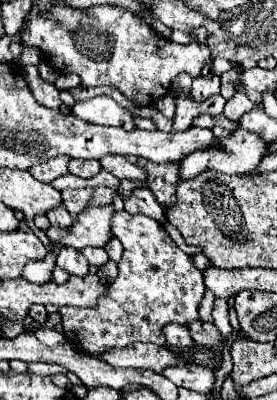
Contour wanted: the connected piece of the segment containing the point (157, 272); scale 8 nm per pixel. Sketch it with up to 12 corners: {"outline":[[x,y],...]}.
{"outline":[[117,212],[117,278],[61,308],[85,354],[163,344],[199,318],[203,274],[165,228]]}

